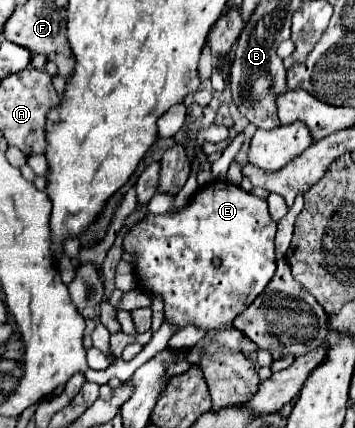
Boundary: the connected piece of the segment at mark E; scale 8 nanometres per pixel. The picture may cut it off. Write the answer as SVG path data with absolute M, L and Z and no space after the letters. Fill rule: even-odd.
M213 181L207 187L197 189L193 199L189 199L179 213L155 215L133 227L123 245L125 251L135 253L135 275L141 289L163 295L165 317L171 323L179 329L191 323L211 331L229 325L243 313L275 275L275 231L277 223L271 219L265 199L245 193L241 187ZM213 259L219 259L221 267L215 267Z

